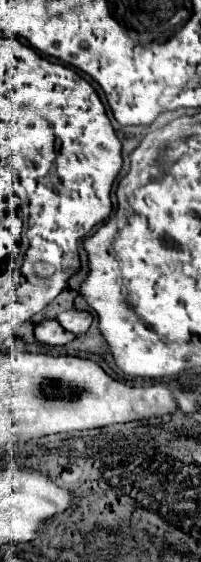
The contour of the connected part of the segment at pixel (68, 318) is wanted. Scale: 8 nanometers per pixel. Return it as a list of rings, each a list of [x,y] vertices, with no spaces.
[[[66,310],[58,316],[58,322],[72,334],[84,334],[92,324],[92,314],[86,310]]]

